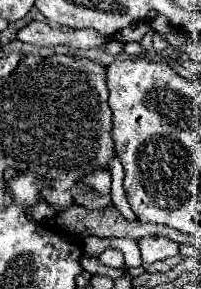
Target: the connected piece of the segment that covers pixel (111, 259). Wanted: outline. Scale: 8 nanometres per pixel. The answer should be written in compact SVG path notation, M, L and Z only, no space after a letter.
M107 248L105 252L99 254L97 258L101 264L109 266L109 268L125 268L125 258L123 258L123 252L117 250L117 248Z

